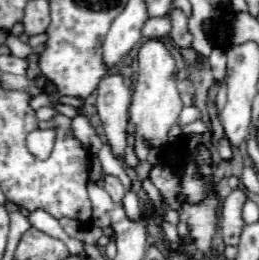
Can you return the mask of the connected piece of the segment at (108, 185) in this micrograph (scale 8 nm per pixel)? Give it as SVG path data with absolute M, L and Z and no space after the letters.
M105 175L105 179L103 179L103 187L105 187L107 193L111 195L111 199L117 201L117 203L121 203L123 195L127 193L127 189L123 187L123 183L121 183L115 175Z

